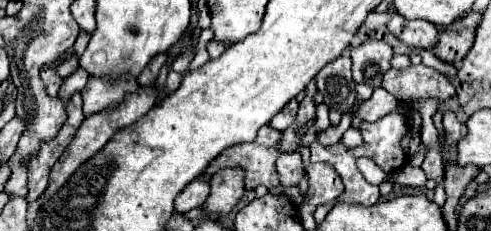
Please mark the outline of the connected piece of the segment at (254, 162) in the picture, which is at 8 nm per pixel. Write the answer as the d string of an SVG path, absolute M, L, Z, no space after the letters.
M263 126L257 132L257 138L251 144L235 144L227 148L219 158L215 158L209 168L205 170L203 178L209 180L219 168L229 168L229 166L241 166L245 170L245 188L253 190L259 184L267 188L279 186L277 170L275 170L275 160L279 158L277 152L277 142L279 142L281 132Z

